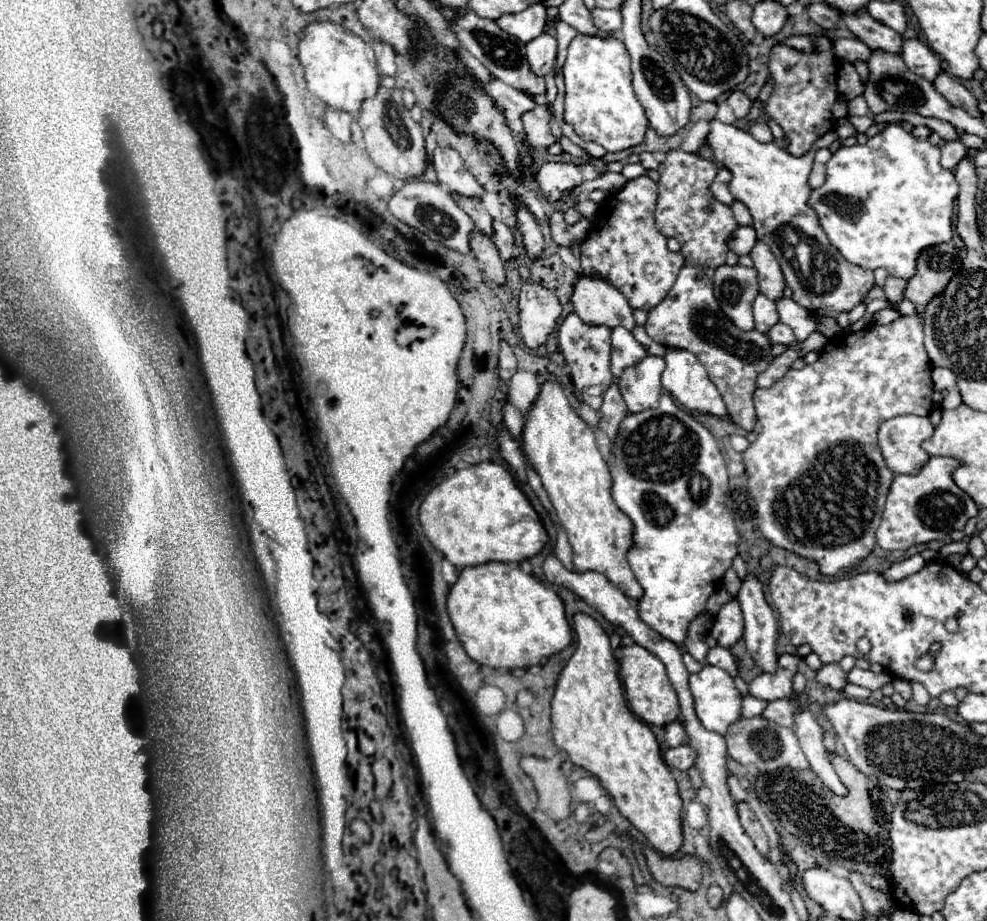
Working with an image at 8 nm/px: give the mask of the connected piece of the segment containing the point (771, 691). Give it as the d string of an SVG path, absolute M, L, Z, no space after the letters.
M781 654L779 668L775 674L759 674L749 682L749 696L759 700L779 700L791 696L793 692L793 674L797 672L799 656L795 654Z

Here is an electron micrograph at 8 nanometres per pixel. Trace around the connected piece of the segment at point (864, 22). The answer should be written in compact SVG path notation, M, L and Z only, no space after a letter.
M859 8L853 14L847 12L839 12L841 20L847 24L847 28L859 38L863 40L869 48L881 48L885 52L893 52L893 54L901 54L901 42L903 36L899 32L893 32L891 28L883 26L881 22L873 20L865 8Z

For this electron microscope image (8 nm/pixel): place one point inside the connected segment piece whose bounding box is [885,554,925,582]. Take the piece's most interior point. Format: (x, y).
(899, 570)

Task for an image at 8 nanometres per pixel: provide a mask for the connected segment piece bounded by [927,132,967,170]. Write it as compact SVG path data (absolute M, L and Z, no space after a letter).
M931 132L927 140L941 148L941 166L947 168L947 170L953 170L959 164L959 160L965 156L967 148L961 142L957 142L957 140L943 140L935 132Z

